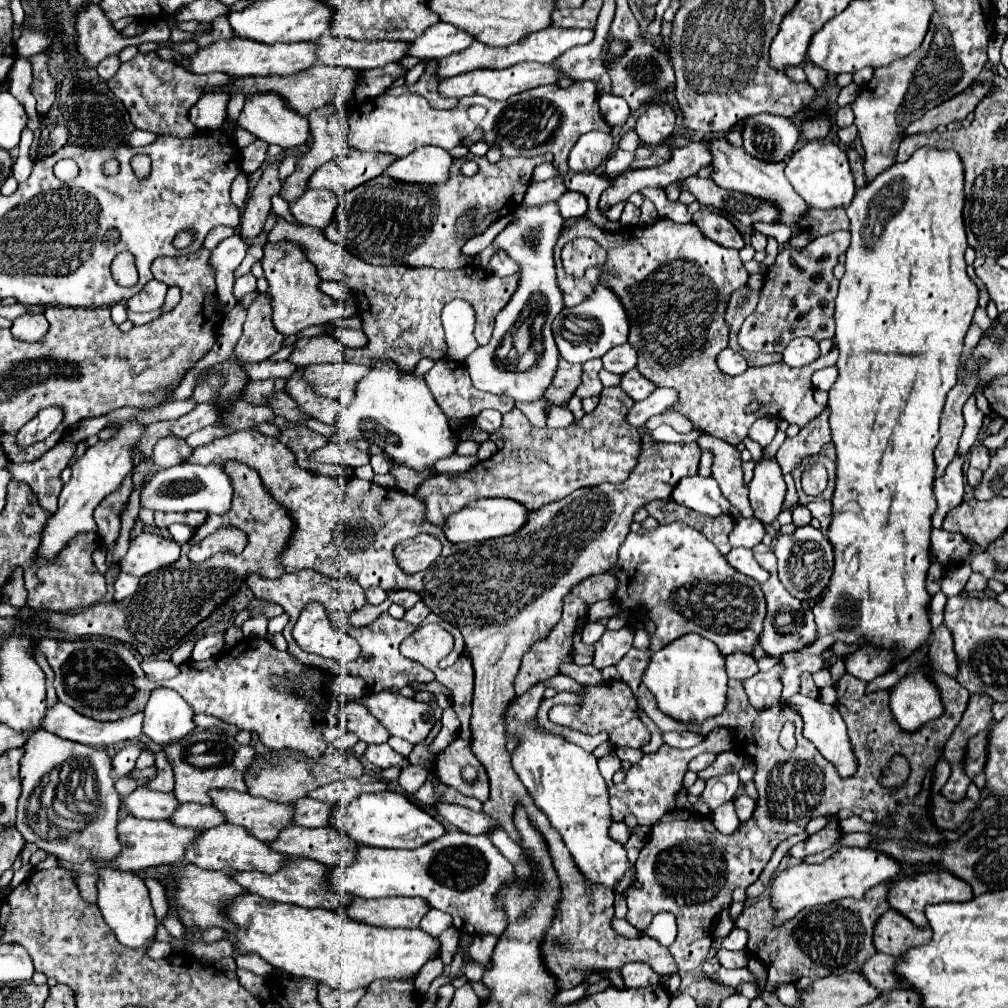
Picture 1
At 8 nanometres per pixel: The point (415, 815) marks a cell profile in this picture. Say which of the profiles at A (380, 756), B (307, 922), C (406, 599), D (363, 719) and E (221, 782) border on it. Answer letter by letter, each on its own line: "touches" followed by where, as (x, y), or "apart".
A: apart
B: apart
C: apart
D: apart
E: apart

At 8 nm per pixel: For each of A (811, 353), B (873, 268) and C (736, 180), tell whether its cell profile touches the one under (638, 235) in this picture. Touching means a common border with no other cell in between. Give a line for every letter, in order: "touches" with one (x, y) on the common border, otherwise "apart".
A: touches (799, 367)
B: touches (838, 353)
C: apart

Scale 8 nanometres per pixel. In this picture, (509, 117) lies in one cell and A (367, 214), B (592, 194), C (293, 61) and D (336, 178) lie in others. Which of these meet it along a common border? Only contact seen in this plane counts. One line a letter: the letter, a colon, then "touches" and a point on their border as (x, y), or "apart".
A: touches (530, 157)
B: touches (564, 180)
C: apart
D: touches (374, 151)

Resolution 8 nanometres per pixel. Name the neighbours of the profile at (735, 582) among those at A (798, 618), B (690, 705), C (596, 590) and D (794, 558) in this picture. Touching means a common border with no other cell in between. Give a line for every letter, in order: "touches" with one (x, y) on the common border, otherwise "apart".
A: touches (766, 613)
B: touches (692, 634)
C: touches (617, 582)
D: apart

